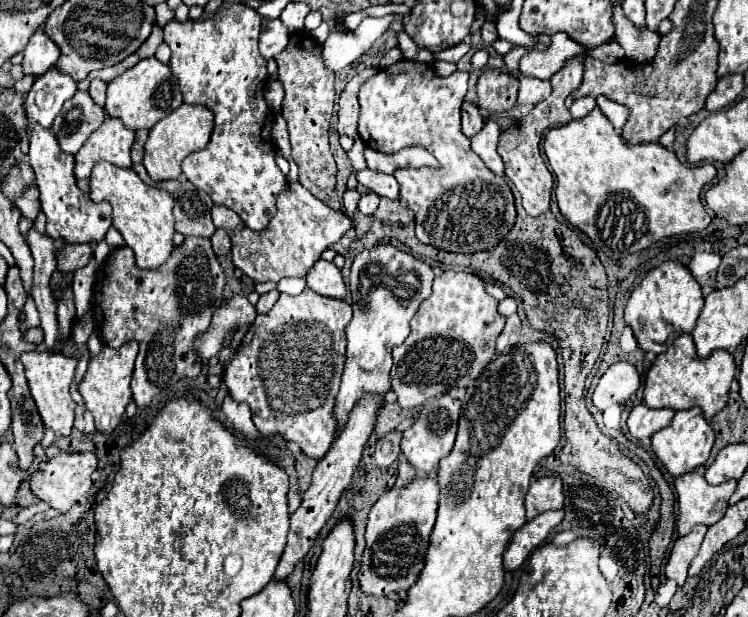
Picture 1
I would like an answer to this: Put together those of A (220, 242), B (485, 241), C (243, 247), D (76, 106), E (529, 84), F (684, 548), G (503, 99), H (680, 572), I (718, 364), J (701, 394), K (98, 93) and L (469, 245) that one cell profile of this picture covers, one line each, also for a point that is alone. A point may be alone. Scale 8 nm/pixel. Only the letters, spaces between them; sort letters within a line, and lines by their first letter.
A
B L
C
D
E
F H
G
I J
K

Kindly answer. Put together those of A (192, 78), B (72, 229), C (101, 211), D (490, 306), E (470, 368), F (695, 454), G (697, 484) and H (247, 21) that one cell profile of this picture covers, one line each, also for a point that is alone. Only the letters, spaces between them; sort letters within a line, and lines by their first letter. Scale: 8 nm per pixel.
A H
B C
D E
F
G

